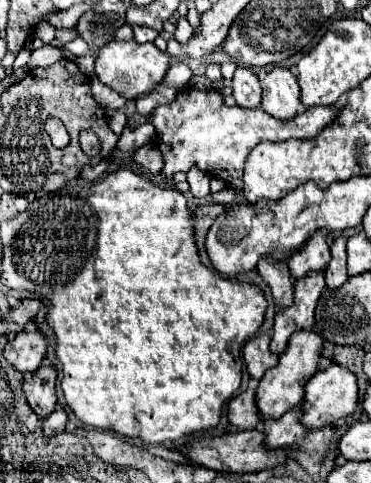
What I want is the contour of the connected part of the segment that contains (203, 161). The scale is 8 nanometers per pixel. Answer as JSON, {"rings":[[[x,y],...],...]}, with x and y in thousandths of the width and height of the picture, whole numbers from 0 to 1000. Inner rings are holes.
{"rings":[[[499,180],[477,193],[477,205],[456,217],[429,217],[412,230],[407,255],[423,267],[423,304],[445,325],[439,362],[450,371],[466,358],[504,358],[520,337],[563,358],[569,366],[601,371],[612,387],[655,387],[655,346],[666,321],[704,292],[774,292],[774,288],[838,288],[865,275],[887,255],[903,251],[919,222],[833,222],[827,230],[795,238],[784,251],[757,251],[720,238],[704,222],[650,226],[639,217],[612,222],[585,184],[536,188],[531,180]]]}

